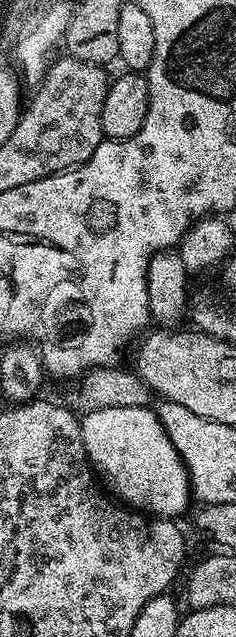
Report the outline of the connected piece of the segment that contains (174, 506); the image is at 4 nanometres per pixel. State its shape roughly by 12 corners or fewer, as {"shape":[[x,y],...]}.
{"shape":[[154,409],[80,422],[90,465],[122,503],[178,518],[189,472]]}

